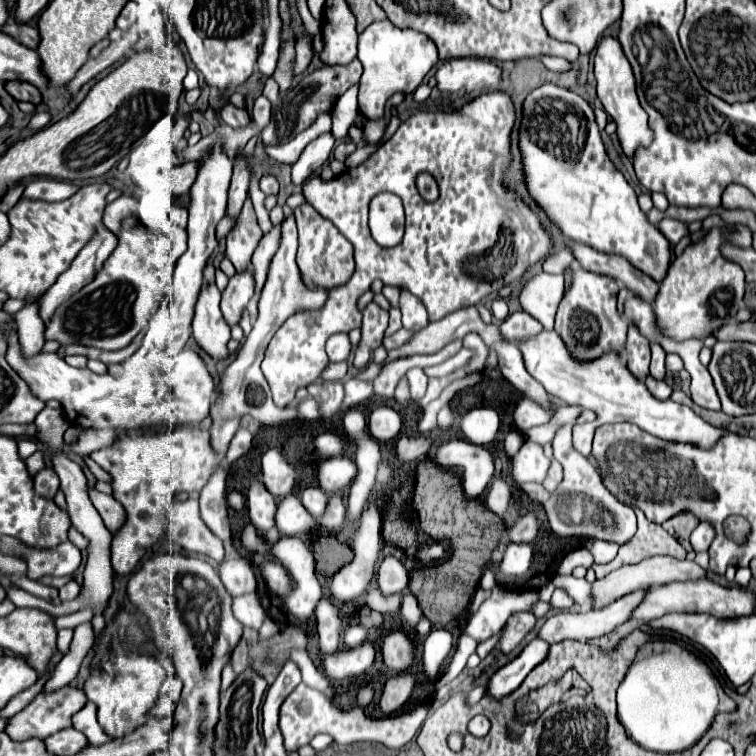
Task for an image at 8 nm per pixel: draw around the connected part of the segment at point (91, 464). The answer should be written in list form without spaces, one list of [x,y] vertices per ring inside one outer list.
[[[85,455],[83,457],[85,464],[88,466],[89,470],[94,474],[96,479],[111,483],[111,477],[108,473],[102,470],[98,464],[96,464],[92,459],[90,459],[89,455]]]

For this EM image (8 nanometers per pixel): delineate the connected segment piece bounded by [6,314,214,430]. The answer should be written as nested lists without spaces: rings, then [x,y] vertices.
[[[153,316],[151,324],[141,340],[140,347],[135,351],[134,356],[126,359],[122,364],[112,364],[108,366],[108,374],[100,376],[90,372],[88,368],[72,368],[70,364],[64,362],[58,354],[36,354],[32,358],[24,358],[20,352],[20,342],[16,338],[16,330],[6,332],[6,342],[8,342],[8,352],[6,360],[8,364],[18,372],[18,376],[28,384],[32,396],[48,402],[50,398],[56,398],[62,404],[62,410],[72,426],[82,426],[82,428],[116,428],[116,430],[138,430],[138,428],[150,428],[150,426],[196,426],[208,416],[208,408],[212,402],[214,394],[214,378],[210,370],[206,368],[206,362],[200,358],[196,350],[182,350],[177,354],[170,354],[166,350],[170,334],[167,331],[176,330],[176,316],[172,316],[171,321],[157,321],[157,316]]]

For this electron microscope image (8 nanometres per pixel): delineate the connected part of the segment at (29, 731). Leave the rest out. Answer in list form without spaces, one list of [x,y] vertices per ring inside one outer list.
[[[62,686],[56,692],[42,692],[38,694],[22,712],[18,712],[14,718],[10,718],[6,732],[14,740],[26,740],[26,738],[48,738],[50,734],[56,734],[64,728],[72,726],[72,716],[84,708],[88,702],[86,694],[80,688],[74,686]]]

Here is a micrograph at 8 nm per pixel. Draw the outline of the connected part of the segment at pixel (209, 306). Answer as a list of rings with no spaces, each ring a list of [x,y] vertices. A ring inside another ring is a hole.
[[[214,282],[206,284],[196,302],[196,314],[192,320],[192,330],[196,342],[214,358],[224,360],[228,358],[228,340],[230,340],[230,326],[222,318],[220,312],[220,290]]]

